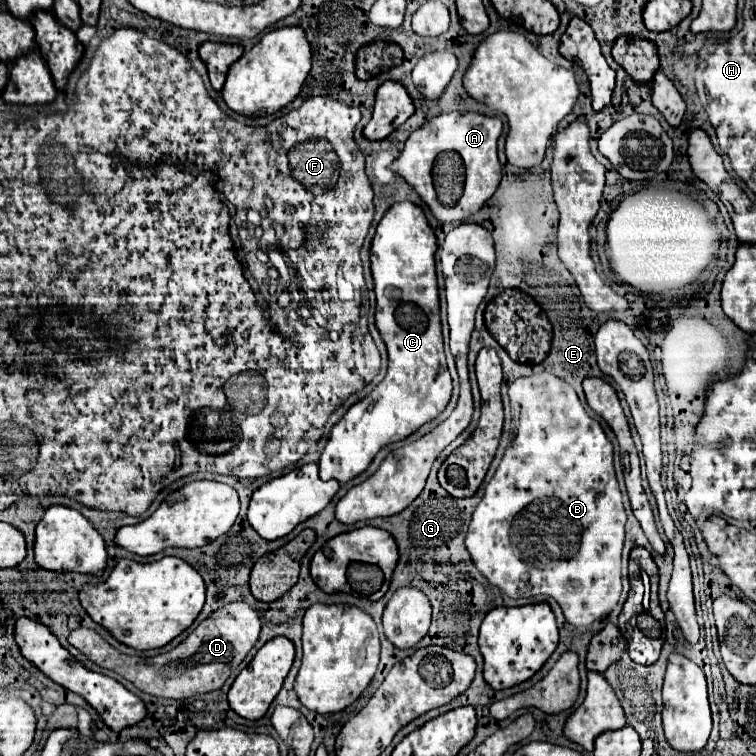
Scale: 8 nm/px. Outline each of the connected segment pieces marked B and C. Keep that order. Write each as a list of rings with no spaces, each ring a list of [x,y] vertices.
[[[544,372],[544,374],[536,374],[536,376],[528,376],[528,378],[516,378],[510,384],[508,396],[510,396],[510,404],[518,406],[516,436],[514,436],[512,444],[506,448],[504,458],[502,458],[496,474],[488,482],[484,496],[482,496],[480,504],[476,506],[476,510],[472,514],[472,522],[470,522],[470,528],[468,528],[468,534],[466,534],[466,548],[468,548],[476,568],[488,578],[488,582],[498,586],[510,598],[520,598],[520,596],[528,598],[528,596],[536,596],[536,594],[548,594],[562,606],[562,612],[564,612],[564,616],[570,624],[590,626],[594,620],[598,620],[598,618],[602,618],[602,616],[606,616],[614,610],[622,592],[621,560],[626,512],[624,512],[624,506],[622,506],[622,494],[620,494],[618,480],[616,474],[614,474],[612,442],[606,438],[602,426],[586,414],[586,410],[582,408],[582,404],[578,400],[576,390],[566,380],[562,380],[554,374]]]
[[[412,202],[392,204],[376,228],[370,262],[378,300],[376,326],[388,348],[388,372],[364,400],[352,404],[332,426],[318,462],[322,480],[334,478],[338,482],[348,482],[356,478],[368,468],[382,446],[398,442],[416,432],[422,424],[434,420],[450,400],[452,378],[446,368],[442,346],[434,268],[436,248],[436,236],[424,218],[424,212]]]

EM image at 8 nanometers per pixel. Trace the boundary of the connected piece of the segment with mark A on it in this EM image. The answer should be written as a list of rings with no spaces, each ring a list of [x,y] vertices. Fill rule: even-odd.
[[[460,110],[440,114],[432,120],[428,120],[424,126],[420,126],[418,130],[414,130],[408,136],[400,158],[394,160],[394,164],[392,164],[392,170],[398,172],[418,192],[418,196],[428,204],[428,208],[436,220],[460,222],[460,220],[466,220],[468,216],[472,216],[474,212],[478,212],[484,206],[484,202],[496,192],[496,188],[500,184],[502,168],[500,168],[500,162],[496,156],[496,142],[500,138],[500,134],[502,134],[502,122],[498,118],[482,116],[476,112],[460,112]],[[446,150],[458,152],[466,166],[464,194],[454,206],[442,206],[438,202],[434,186],[432,186],[434,158]]]

